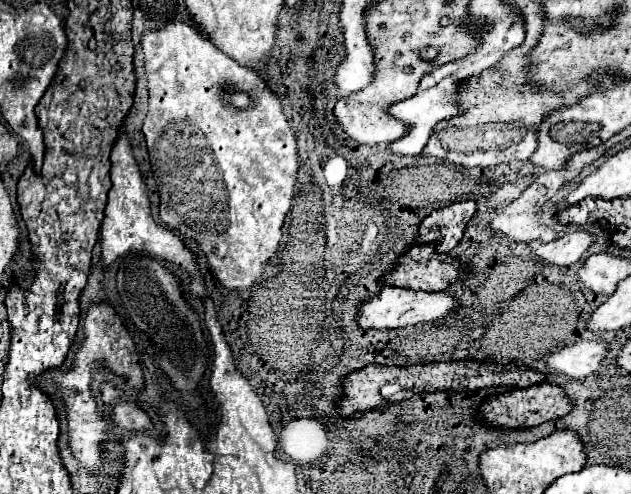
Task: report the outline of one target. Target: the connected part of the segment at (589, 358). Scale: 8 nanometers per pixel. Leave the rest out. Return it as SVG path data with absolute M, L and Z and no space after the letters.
M579 340L565 346L557 354L549 356L547 368L563 374L569 380L581 380L599 368L599 362L607 354L607 342L603 340Z

